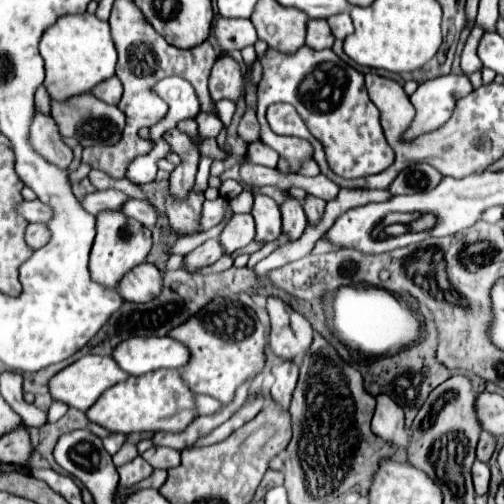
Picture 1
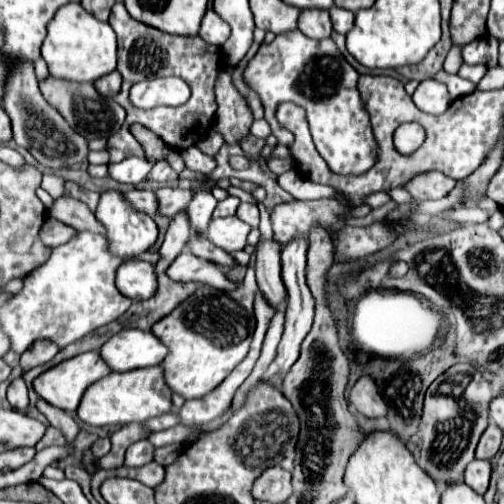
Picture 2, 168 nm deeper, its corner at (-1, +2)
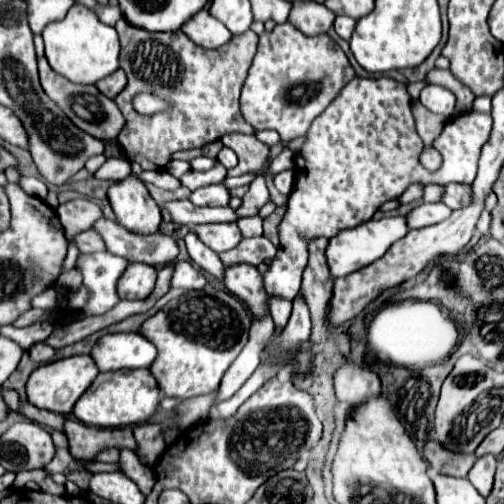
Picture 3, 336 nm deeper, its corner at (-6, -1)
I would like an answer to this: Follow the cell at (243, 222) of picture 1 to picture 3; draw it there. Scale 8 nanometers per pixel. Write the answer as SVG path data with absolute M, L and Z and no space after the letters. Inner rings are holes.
M206 223L206 225L194 227L194 231L216 253L234 249L234 245L238 245L242 241L242 233L236 223Z

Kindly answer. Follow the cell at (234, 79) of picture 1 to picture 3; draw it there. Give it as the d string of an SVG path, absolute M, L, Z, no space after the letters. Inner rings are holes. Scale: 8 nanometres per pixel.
M228 133L222 137L222 143L230 147L240 159L240 163L228 171L228 177L242 175L242 173L260 173L268 157L268 147L262 141L258 141L254 135Z

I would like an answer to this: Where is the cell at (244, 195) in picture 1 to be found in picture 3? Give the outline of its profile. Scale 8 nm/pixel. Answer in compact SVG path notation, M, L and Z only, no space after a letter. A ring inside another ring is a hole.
M252 215L252 217L244 217L236 221L238 227L242 229L244 237L256 237L262 235L262 217L260 215Z

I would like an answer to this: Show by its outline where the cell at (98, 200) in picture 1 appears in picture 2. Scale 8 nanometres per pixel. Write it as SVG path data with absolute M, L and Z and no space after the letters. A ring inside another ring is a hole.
M131 190L125 196L137 210L143 210L149 216L157 214L157 194L155 192L151 192L151 190Z

